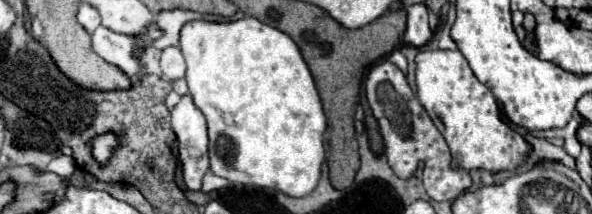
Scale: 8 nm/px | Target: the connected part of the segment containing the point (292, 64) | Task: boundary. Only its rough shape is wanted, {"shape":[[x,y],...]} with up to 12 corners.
{"shape":[[186,23],[210,171],[308,197],[326,117],[286,33]]}

